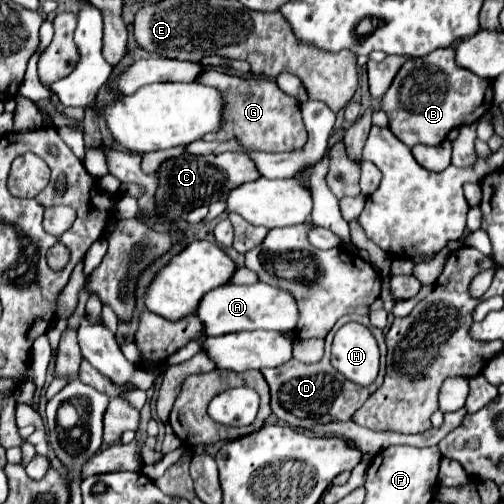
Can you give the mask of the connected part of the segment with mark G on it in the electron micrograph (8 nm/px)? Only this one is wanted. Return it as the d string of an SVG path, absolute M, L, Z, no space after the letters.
M208 69L198 79L204 85L218 87L224 93L226 113L224 113L224 127L214 133L206 135L206 141L230 141L236 139L244 149L256 149L264 153L278 153L278 151L292 151L304 147L308 135L302 123L302 115L298 111L298 101L286 95L276 81L260 79L260 77L238 77L226 75L214 69Z

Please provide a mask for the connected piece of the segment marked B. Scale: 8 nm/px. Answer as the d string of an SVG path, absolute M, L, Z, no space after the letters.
M436 49L424 57L406 61L382 97L382 109L390 119L390 131L408 147L416 143L438 145L452 129L480 121L492 107L492 81L476 77L456 65L454 49Z

